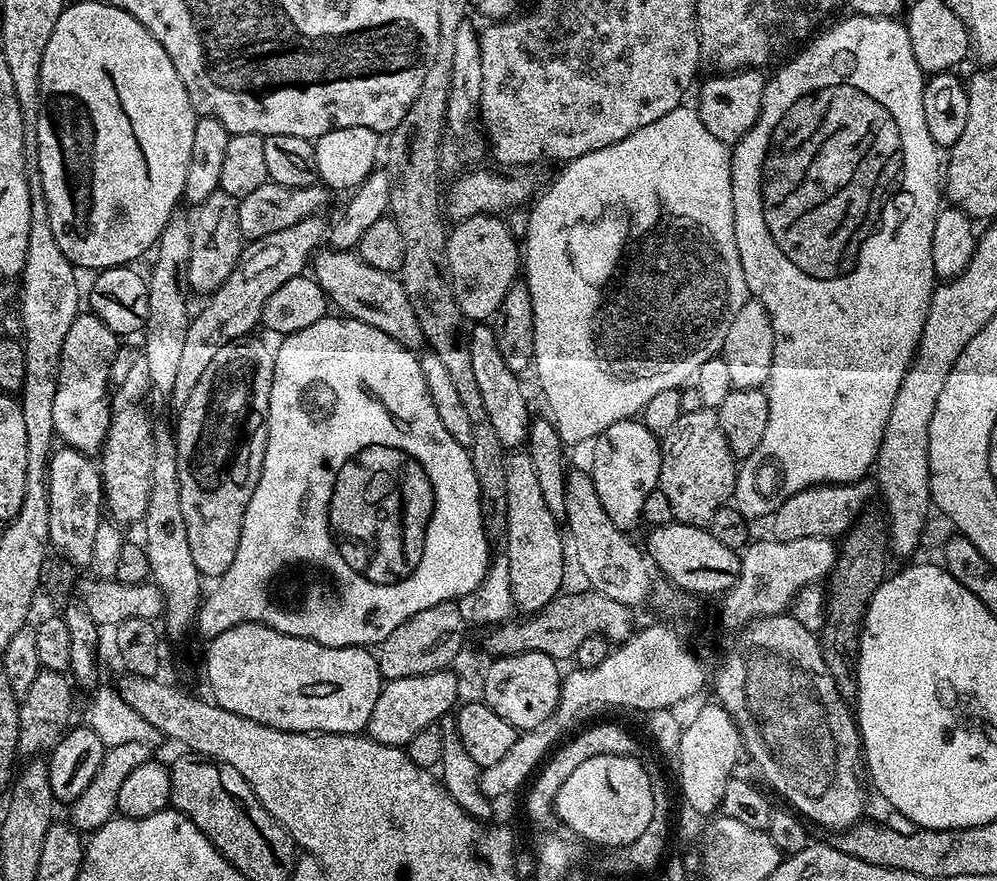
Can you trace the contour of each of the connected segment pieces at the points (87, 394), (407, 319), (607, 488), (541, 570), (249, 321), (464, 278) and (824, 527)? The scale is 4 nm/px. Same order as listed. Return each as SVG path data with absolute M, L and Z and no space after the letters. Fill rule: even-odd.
M80 314L70 326L62 346L57 394L54 395L53 430L67 447L96 454L101 451L114 413L108 405L110 366L118 349L118 337L97 316Z
M329 246L315 253L310 268L322 290L328 293L329 301L335 307L337 304L345 317L366 322L382 330L382 334L390 334L390 338L407 348L420 350L425 347L422 326L418 326L418 318L414 318L414 306L410 306L406 290L393 273L370 266L355 251Z
M629 418L614 422L614 426L610 426L595 437L595 444L596 449L592 452L592 468L590 467L594 490L598 490L598 498L602 498L602 506L606 510L606 514L610 514L614 526L632 530L636 523L638 525L641 523L642 505L646 503L646 497L656 489L660 482L661 441L645 426L643 419Z
M512 450L506 455L506 555L510 564L512 600L521 613L539 612L561 595L564 584L566 540L558 518L546 506L542 489L527 451ZM560 532L561 536L560 537Z
M318 216L303 219L294 226L266 234L245 245L245 256L230 277L216 292L209 295L206 306L197 315L195 313L188 323L177 377L174 378L174 390L168 393L173 409L184 408L194 386L198 384L198 379L202 378L206 366L210 366L219 350L247 337L251 333L249 331L261 323L261 312L265 308L266 299L290 278L305 273L312 255L321 247L320 242L322 240L323 243L326 234L326 224L320 219L322 218Z
M499 215L475 216L459 221L456 229L448 232L448 267L446 275L452 286L452 293L463 310L465 317L472 322L484 322L495 317L502 306L502 298L506 298L506 290L517 283L522 272L522 248L518 240L512 236L505 221Z
M874 476L856 480L853 484L822 484L791 495L773 513L771 537L780 541L796 541L804 537L826 537L831 540L847 535L860 513L873 497L879 495L879 484Z

